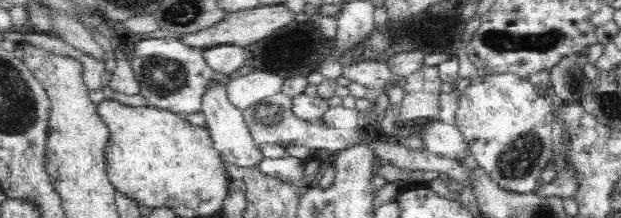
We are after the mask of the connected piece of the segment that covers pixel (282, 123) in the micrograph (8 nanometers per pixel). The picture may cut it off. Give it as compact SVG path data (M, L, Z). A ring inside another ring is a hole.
M279 92L272 97L263 99L261 102L253 103L248 109L242 111L245 123L249 128L251 137L255 143L271 143L286 147L307 147L313 153L319 149L325 149L338 153L340 150L355 145L359 141L359 129L333 129L329 127L323 118L317 121L307 121L297 117L292 109L292 99Z

